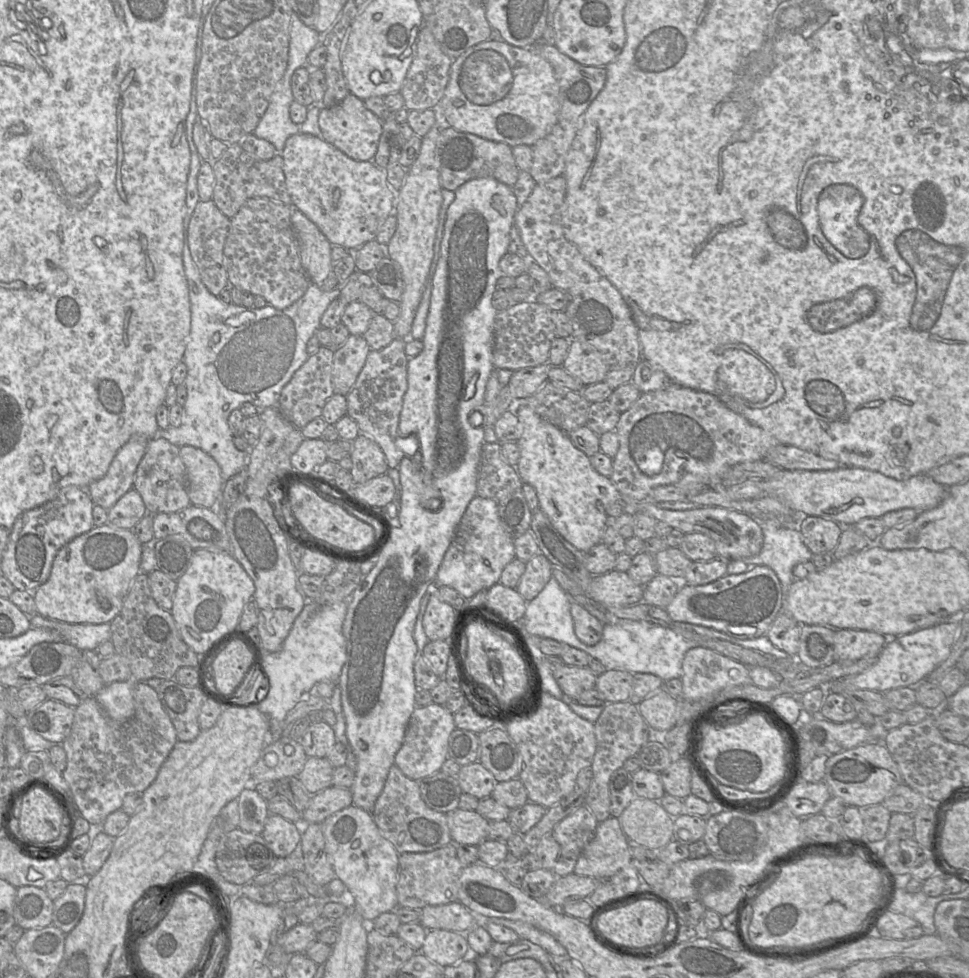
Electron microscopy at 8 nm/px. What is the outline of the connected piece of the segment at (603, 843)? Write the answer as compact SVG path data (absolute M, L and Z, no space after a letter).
M617 817L599 822L594 836L579 856L574 873L606 880L633 864L631 847Z

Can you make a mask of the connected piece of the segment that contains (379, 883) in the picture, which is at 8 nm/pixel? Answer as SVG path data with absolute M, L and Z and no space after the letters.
M351 805L328 818L322 824L325 850L336 878L327 885L330 897L341 897L347 891L354 901L354 909L366 923L398 907L397 882L399 853L380 833L372 813Z

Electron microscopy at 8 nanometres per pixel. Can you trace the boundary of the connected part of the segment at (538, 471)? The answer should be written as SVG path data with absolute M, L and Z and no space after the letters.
M516 404L515 414L522 425L522 434L516 441L520 458L516 469L523 483L532 485L537 493L539 508L549 518L552 525L582 552L601 542L608 525L608 507L621 499L621 494L609 477L599 474L591 465L589 457L577 449L569 435L557 426L541 418L529 405Z

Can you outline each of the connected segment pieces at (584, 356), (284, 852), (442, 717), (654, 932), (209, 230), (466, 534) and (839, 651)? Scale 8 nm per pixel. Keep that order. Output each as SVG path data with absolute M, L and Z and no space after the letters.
M579 340L571 341L567 357L561 366L584 386L604 381L610 370L594 347Z
M269 814L262 836L277 858L291 855L301 841L296 824L277 814Z
M432 702L424 707L415 707L401 748L395 755L395 765L406 777L415 781L440 771L448 756L449 737L455 728L454 715L445 706Z
M643 899L602 914L597 926L602 936L613 945L626 950L645 951L660 944L667 927L667 912L660 903Z
M212 199L197 203L189 224L189 248L203 284L215 296L219 296L222 290L229 286L224 256L229 230L230 218L218 209Z
M476 495L469 503L444 555L436 575L436 585L449 586L458 591L464 598L470 599L479 591L489 589L499 583L502 571L515 558L514 538L501 525L497 501Z
M835 630L835 661L854 661L864 657L878 657L887 641L887 637L872 631Z

